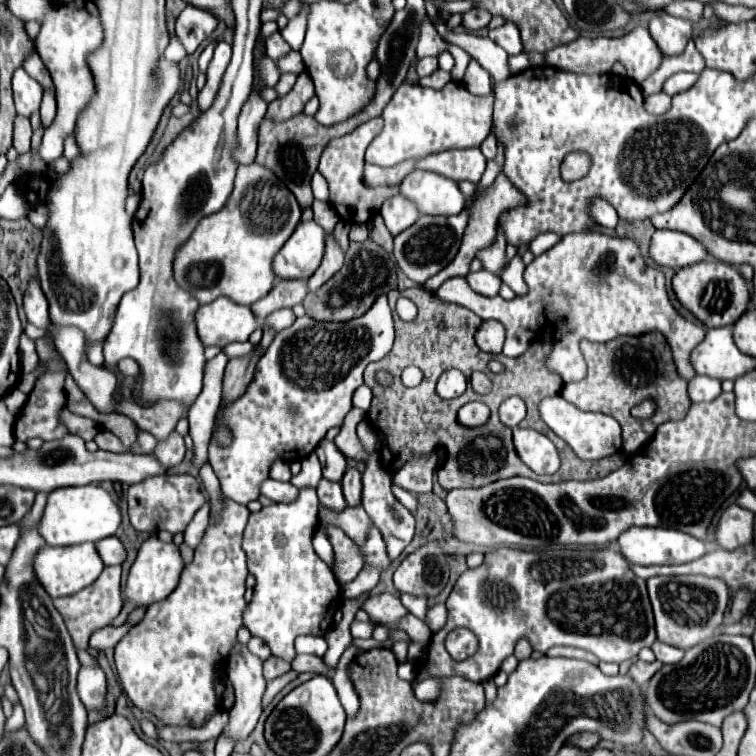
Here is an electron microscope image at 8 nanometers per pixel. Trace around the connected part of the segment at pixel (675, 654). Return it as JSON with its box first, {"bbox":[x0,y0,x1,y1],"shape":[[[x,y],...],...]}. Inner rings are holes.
{"bbox":[652,642,684,664],"shape":[[[654,642],[652,650],[656,654],[656,660],[660,660],[662,664],[676,664],[684,658],[684,650],[674,648],[670,644],[664,644],[664,642]]]}

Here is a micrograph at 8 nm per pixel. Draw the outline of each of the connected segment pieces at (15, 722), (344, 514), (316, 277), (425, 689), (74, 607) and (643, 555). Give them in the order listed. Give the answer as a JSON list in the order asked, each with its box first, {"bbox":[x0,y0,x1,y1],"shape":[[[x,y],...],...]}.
[{"bbox":[6,706,24,734],"shape":[[[14,706],[14,714],[6,720],[6,734],[12,734],[16,730],[20,730],[24,726],[24,712],[22,712],[22,706]]]},{"bbox":[320,506,370,544],"shape":[[[320,506],[320,520],[330,526],[338,526],[348,538],[352,538],[358,544],[364,542],[364,538],[368,536],[368,530],[370,530],[370,518],[362,506],[356,506],[356,508],[348,506],[342,512]]]},{"bbox":[308,234,344,292],"shape":[[[328,234],[328,240],[326,240],[326,254],[324,254],[324,260],[320,264],[320,268],[310,276],[308,280],[308,288],[310,292],[318,292],[318,288],[322,284],[326,284],[344,264],[344,254],[342,250],[338,248],[338,244],[334,242],[332,234]]]},{"bbox":[414,678,440,702],"shape":[[[426,678],[426,680],[420,680],[420,682],[416,682],[414,684],[414,694],[416,694],[416,698],[418,700],[422,700],[422,702],[432,702],[432,700],[436,700],[436,696],[438,696],[438,692],[440,692],[440,682],[436,680],[436,678]]]},{"bbox":[54,566,122,650],"shape":[[[108,566],[104,568],[104,572],[100,574],[100,578],[90,584],[88,588],[72,594],[72,596],[66,596],[66,598],[58,598],[54,600],[54,606],[56,610],[62,614],[68,630],[70,630],[70,636],[74,640],[74,646],[82,648],[82,650],[88,650],[88,638],[94,630],[102,628],[102,626],[108,626],[122,610],[122,596],[120,596],[120,576],[122,576],[122,568],[120,566]]]},{"bbox":[618,528,708,566],"shape":[[[630,528],[624,532],[624,536],[618,538],[620,552],[632,560],[632,564],[640,566],[652,566],[652,564],[684,564],[692,562],[708,552],[706,542],[688,536],[684,532],[668,530],[668,528]]]}]

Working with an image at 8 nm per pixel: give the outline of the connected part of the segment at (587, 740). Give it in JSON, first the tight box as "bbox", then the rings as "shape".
{"bbox":[568,732,600,748],"shape":[[[582,732],[578,738],[570,738],[568,742],[578,744],[580,748],[594,748],[600,742],[600,736],[596,736],[596,732]]]}

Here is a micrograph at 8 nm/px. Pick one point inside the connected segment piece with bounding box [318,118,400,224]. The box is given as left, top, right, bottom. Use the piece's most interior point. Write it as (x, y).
(342, 164)

